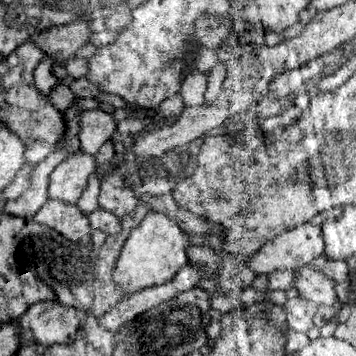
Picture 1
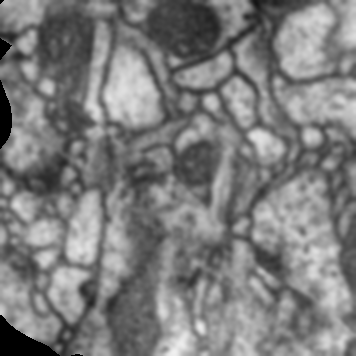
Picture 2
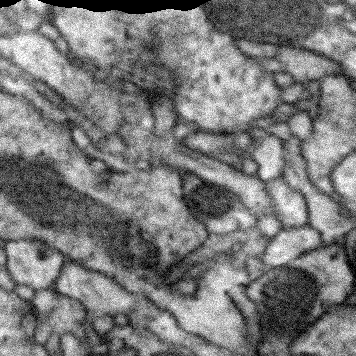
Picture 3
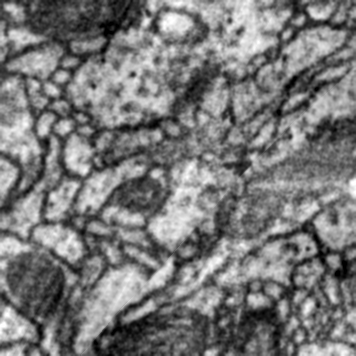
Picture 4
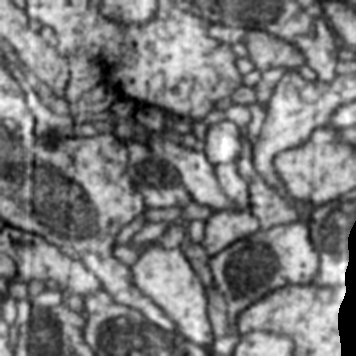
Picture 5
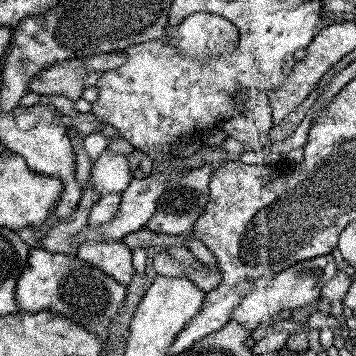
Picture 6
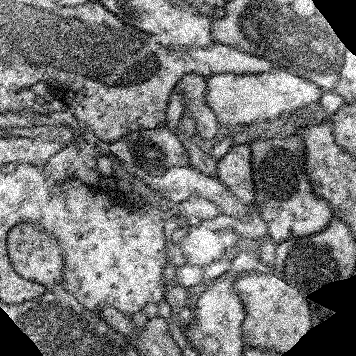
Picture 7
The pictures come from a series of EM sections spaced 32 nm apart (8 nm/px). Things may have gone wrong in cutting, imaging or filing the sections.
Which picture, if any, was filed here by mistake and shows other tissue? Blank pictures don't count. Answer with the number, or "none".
none

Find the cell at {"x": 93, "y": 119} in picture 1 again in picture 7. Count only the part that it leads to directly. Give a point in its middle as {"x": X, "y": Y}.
{"x": 203, "y": 245}

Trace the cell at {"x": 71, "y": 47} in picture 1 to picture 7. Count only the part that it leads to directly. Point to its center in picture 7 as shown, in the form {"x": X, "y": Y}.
{"x": 154, "y": 341}

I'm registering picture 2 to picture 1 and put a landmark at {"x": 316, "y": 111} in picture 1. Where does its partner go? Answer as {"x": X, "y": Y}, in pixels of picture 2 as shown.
{"x": 184, "y": 332}

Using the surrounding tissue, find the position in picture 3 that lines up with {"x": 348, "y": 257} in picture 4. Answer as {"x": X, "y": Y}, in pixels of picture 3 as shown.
{"x": 28, "y": 294}

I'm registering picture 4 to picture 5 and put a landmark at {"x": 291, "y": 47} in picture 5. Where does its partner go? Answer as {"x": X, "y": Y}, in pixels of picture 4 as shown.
{"x": 14, "y": 55}

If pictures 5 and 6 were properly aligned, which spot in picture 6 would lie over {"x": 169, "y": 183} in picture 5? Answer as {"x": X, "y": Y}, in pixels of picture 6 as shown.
{"x": 167, "y": 210}

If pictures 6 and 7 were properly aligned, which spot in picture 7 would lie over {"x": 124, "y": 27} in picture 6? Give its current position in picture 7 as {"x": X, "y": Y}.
{"x": 75, "y": 324}

